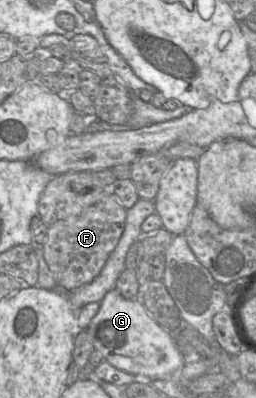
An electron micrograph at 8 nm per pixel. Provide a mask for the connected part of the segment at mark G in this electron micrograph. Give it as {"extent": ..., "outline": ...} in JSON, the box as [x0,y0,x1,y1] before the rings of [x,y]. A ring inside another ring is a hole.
{"extent":[87,288,184,379],"outline":[[[116,288],[107,292],[100,301],[98,313],[92,318],[87,331],[94,349],[118,370],[149,379],[167,379],[184,365],[184,357],[175,337],[163,329],[148,313],[139,299],[127,300]]]}

